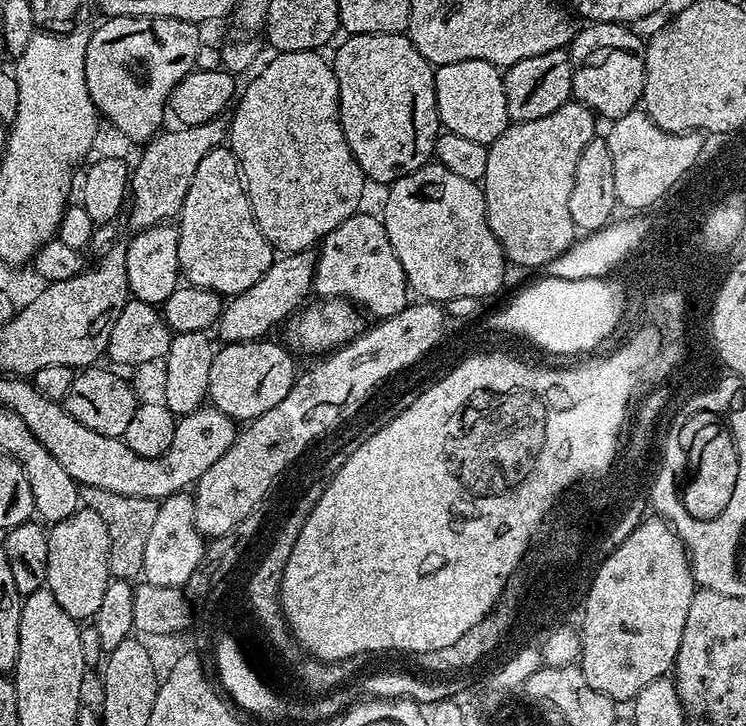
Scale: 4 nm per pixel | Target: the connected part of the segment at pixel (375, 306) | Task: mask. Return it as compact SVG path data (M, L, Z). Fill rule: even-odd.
M356 211L350 218L346 218L346 222L342 222L342 226L338 226L324 237L316 257L316 274L312 283L312 292L326 300L349 301L363 309L369 317L376 316L372 318L396 316L402 310L406 310L410 303L406 270L402 270L402 262L398 262L398 254L394 254L394 246L390 246L390 234L386 234L383 219L379 215L371 216L364 211Z

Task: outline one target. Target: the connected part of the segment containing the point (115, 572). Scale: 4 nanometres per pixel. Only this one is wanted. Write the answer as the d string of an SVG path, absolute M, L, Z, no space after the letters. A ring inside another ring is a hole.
M98 486L81 487L80 502L83 507L94 510L98 518L102 518L102 522L106 522L106 534L110 534L112 543L108 563L109 577L113 580L135 581L144 571L142 561L146 555L146 537L158 518L159 503L146 498L114 494L110 490L98 490Z

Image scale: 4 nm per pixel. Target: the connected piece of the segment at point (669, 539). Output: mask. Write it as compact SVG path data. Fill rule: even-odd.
M642 519L637 528L601 561L582 601L584 621L578 624L578 666L594 690L617 702L632 702L643 687L673 671L678 646L682 646L682 630L686 630L686 614L690 614L690 602L698 591L688 551L679 536L667 520L651 519Z

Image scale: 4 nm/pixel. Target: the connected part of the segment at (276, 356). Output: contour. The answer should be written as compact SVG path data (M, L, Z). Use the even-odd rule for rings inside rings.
M272 338L247 340L241 344L225 343L224 349L213 355L210 366L208 400L211 407L231 420L251 422L266 414L266 410L278 406L278 402L290 394L298 375L298 367L292 361L293 353L283 343L280 344L275 344Z

